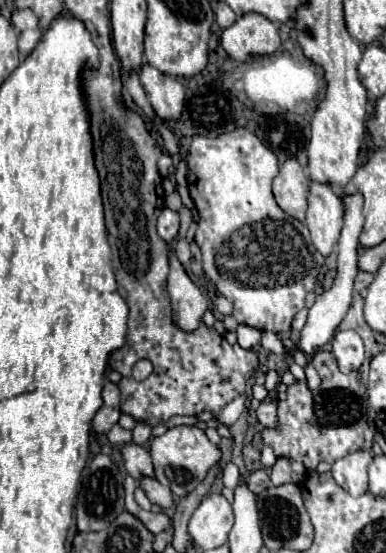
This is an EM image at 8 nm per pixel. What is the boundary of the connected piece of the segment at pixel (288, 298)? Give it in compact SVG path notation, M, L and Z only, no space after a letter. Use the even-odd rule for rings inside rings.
M235 129L217 137L194 136L185 161L189 167L189 193L199 211L195 241L203 253L205 277L233 303L233 317L237 323L259 331L289 331L293 315L305 307L305 295L315 287L323 267L323 255L311 243L309 229L275 203L271 181L279 173L277 157L251 131Z

